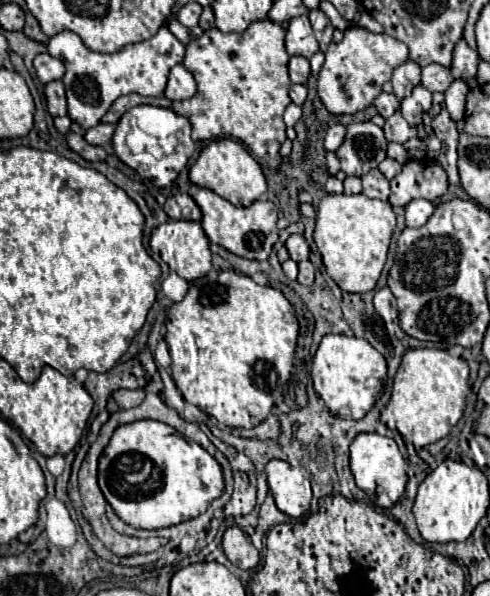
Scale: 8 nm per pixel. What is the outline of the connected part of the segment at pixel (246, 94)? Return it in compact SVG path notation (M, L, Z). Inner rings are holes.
M269 20L253 22L253 26L249 26L249 30L239 32L239 34L237 32L225 34L217 28L211 28L211 30L203 32L203 36L199 40L193 40L187 46L187 54L183 60L187 70L195 76L197 92L195 92L195 96L191 96L187 100L171 102L171 110L189 118L191 128L193 128L193 140L211 140L211 138L223 138L223 136L237 138L243 144L247 144L247 148L255 156L263 158L271 170L277 170L281 164L279 146L285 140L283 112L291 102L289 100L291 82L289 82L289 74L285 70L287 62L289 62L289 54L285 50L285 30L277 22L269 22Z

